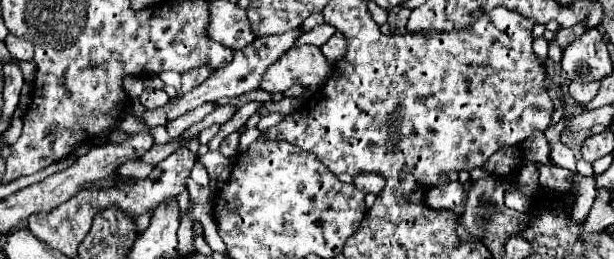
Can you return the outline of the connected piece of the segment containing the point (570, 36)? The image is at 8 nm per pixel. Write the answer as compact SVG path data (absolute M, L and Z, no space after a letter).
M572 27L572 29L560 29L558 33L556 33L556 37L554 37L554 41L562 47L562 49L566 49L576 37L580 37L582 33L586 31L586 27Z

